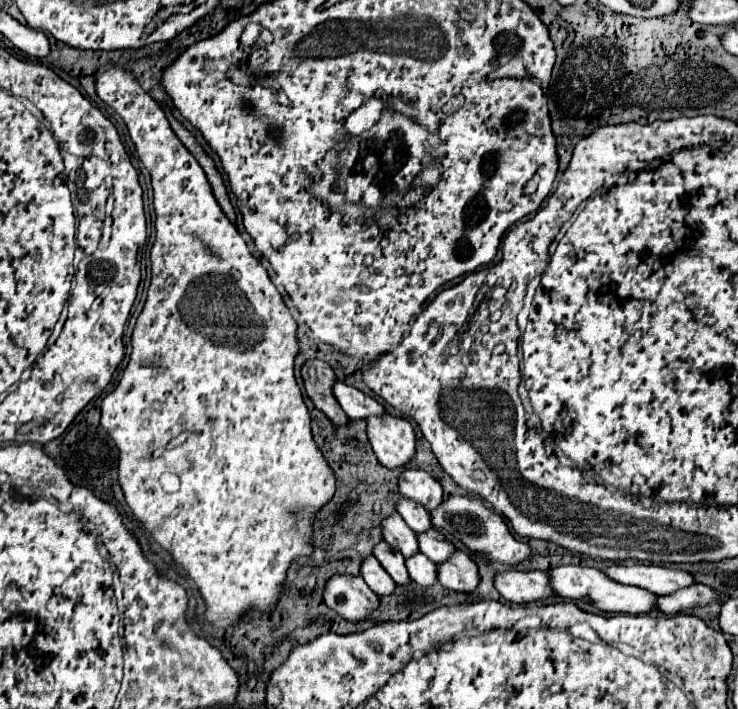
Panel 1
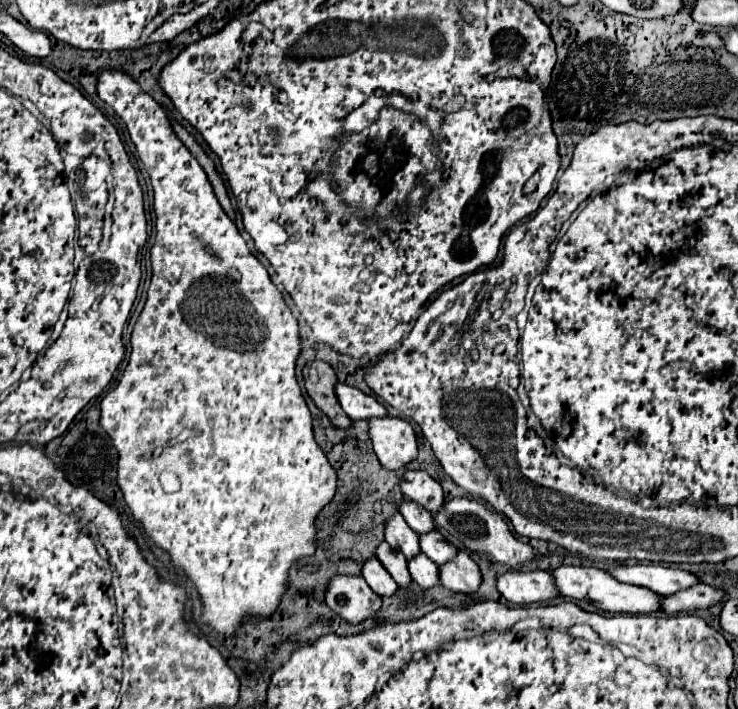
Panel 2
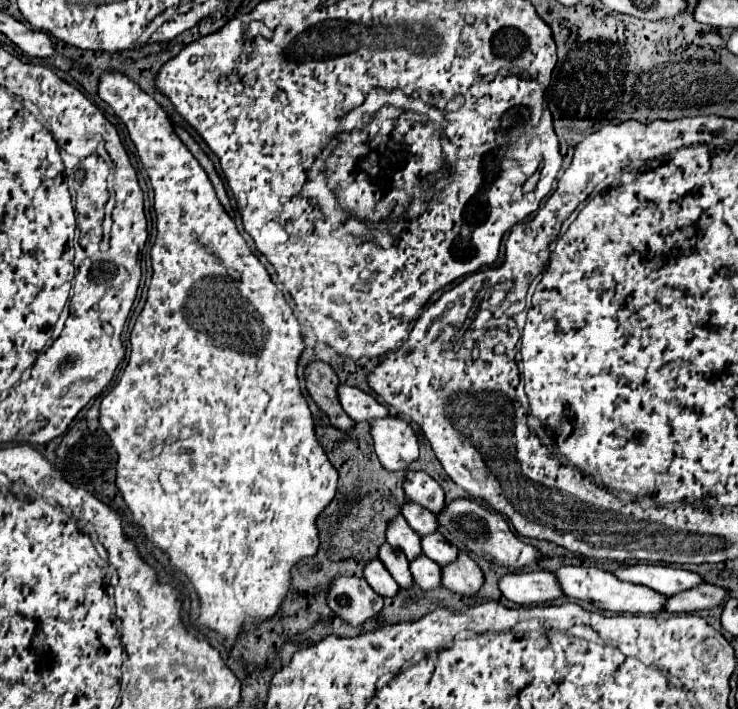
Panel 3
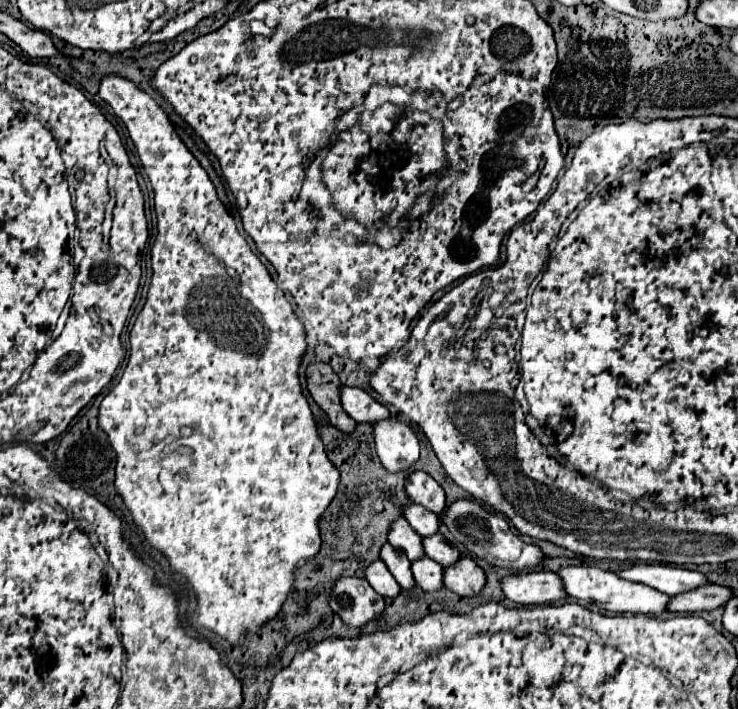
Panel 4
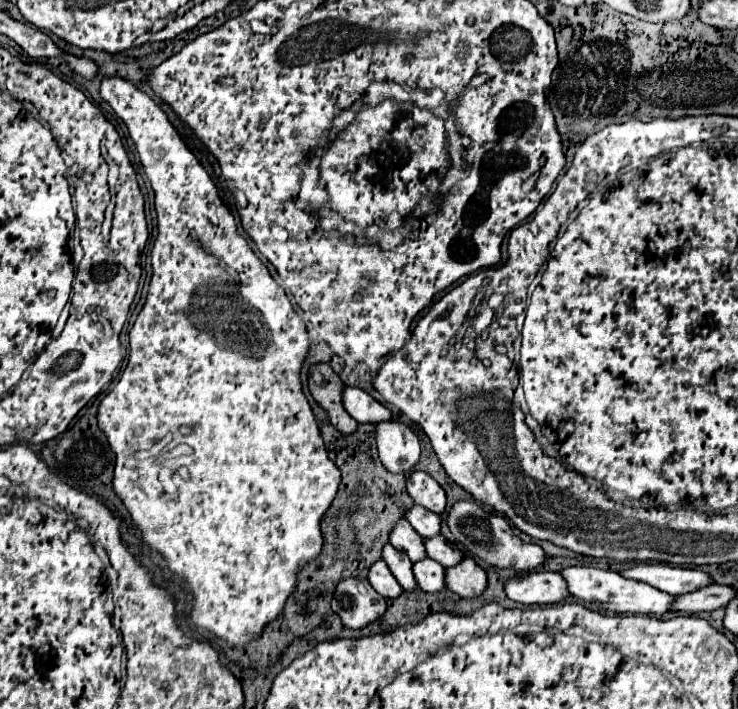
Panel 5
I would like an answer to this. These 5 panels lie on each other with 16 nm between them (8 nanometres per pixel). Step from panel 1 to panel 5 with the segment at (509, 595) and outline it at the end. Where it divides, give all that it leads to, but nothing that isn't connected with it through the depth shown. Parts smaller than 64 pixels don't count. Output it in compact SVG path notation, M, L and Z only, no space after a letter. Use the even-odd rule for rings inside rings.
M534 572L516 580L508 580L504 590L510 600L526 606L546 606L572 600L568 584L564 584L564 578L556 572Z

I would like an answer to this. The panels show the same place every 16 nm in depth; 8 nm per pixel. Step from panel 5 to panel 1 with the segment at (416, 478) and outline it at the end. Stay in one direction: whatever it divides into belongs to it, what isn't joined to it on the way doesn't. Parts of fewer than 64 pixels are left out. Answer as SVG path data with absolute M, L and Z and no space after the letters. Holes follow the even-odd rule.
M404 470L400 476L400 492L404 498L416 500L428 508L428 512L432 512L432 508L438 508L438 504L444 500L440 482L424 470Z

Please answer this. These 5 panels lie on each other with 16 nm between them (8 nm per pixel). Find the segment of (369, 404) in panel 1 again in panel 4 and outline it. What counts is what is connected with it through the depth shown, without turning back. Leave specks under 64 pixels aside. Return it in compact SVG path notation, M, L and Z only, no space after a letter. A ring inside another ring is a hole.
M342 386L342 406L356 422L370 422L372 424L376 420L388 420L392 416L384 404L376 402L362 388Z

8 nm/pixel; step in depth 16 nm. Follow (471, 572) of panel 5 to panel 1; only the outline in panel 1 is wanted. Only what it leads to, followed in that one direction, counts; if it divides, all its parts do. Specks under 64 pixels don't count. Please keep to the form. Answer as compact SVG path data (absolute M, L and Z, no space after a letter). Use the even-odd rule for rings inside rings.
M458 550L448 562L438 566L438 580L448 590L474 592L480 584L480 572L468 554Z

